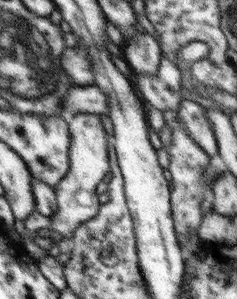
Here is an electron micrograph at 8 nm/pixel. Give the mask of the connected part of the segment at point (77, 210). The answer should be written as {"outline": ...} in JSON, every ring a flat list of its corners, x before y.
{"outline":[[87,112,77,114,68,121,68,124,71,136,70,168,66,177,55,187,58,210,50,216,51,228,49,229,61,234,61,238,70,239,78,226,98,214,101,203,98,201,96,188,104,180,106,174,111,171,111,168,109,165,108,135,102,126,99,115]]}

